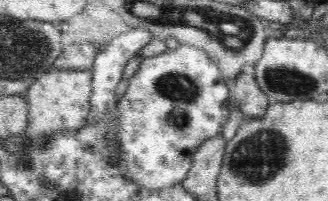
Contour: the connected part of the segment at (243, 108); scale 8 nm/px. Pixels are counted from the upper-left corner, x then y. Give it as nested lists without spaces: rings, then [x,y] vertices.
[[[252,70],[238,73],[231,82],[234,101],[246,119],[260,118],[267,113],[270,105],[267,94],[260,89]]]

